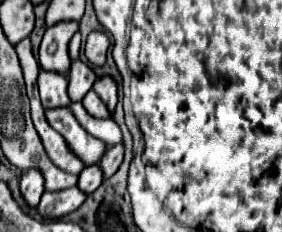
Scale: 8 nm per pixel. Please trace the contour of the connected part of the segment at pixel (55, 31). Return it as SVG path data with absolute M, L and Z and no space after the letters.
M62 21L46 29L44 39L40 43L40 67L42 69L68 73L68 67L70 67L68 43L76 31L78 31L76 21Z

